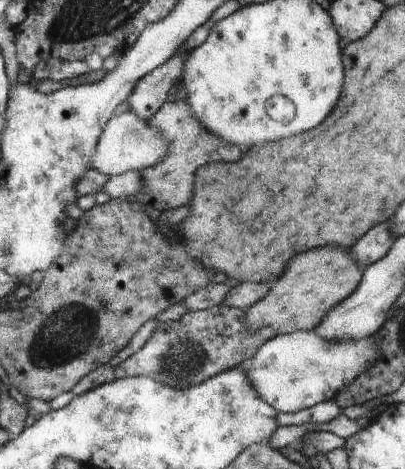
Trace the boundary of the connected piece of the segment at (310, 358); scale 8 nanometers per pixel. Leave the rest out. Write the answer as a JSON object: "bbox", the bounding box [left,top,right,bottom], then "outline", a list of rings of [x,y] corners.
{"bbox":[246,330,384,413],"outline":[[[298,330],[289,334],[276,334],[274,338],[256,349],[252,355],[246,377],[252,389],[268,405],[278,412],[294,413],[331,400],[338,391],[354,383],[362,371],[366,371],[376,359],[384,359],[380,353],[378,335],[370,335],[358,341],[326,341],[314,330]]]}

